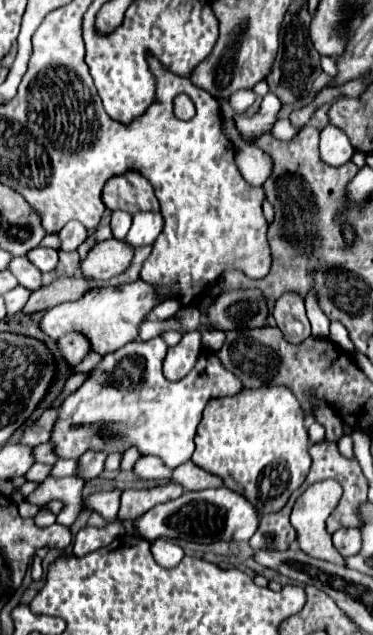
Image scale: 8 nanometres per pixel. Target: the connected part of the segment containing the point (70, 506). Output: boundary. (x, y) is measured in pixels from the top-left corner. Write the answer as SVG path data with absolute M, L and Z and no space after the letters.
M46 478L30 496L24 500L36 506L44 506L50 500L60 500L64 504L56 522L70 527L78 514L82 512L82 488L84 482L80 478Z

